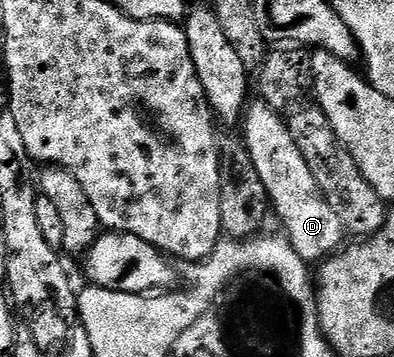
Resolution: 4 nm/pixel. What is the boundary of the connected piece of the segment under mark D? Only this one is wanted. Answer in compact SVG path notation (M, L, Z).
M252 102L246 109L243 128L244 144L248 147L247 159L254 162L258 178L265 187L275 215L280 215L280 220L284 223L282 228L293 250L305 262L323 262L341 251L346 240L342 222L338 214L334 214L330 202L326 202L318 182L314 182L314 174L310 174L310 166L306 164L302 150L298 150L285 117L275 112L269 104Z

